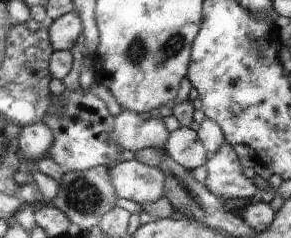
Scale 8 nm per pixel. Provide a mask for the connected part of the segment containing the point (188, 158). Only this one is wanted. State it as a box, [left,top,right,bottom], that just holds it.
[163,126,209,170]

